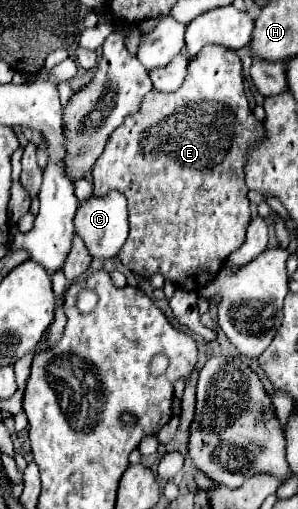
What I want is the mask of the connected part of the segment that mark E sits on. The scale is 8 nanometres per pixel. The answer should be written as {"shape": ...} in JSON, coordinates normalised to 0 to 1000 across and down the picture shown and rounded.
{"shape":[[[688,92],[641,116],[634,143],[594,179],[500,179],[460,226],[366,265],[346,301],[312,324],[312,383],[399,375],[433,403],[433,462],[393,501],[399,513],[480,548],[534,536],[614,572],[668,572],[708,556],[755,509],[822,473],[822,450],[842,434],[822,324],[836,297],[869,289],[883,273],[889,250],[836,214],[809,116],[789,100]]]}

